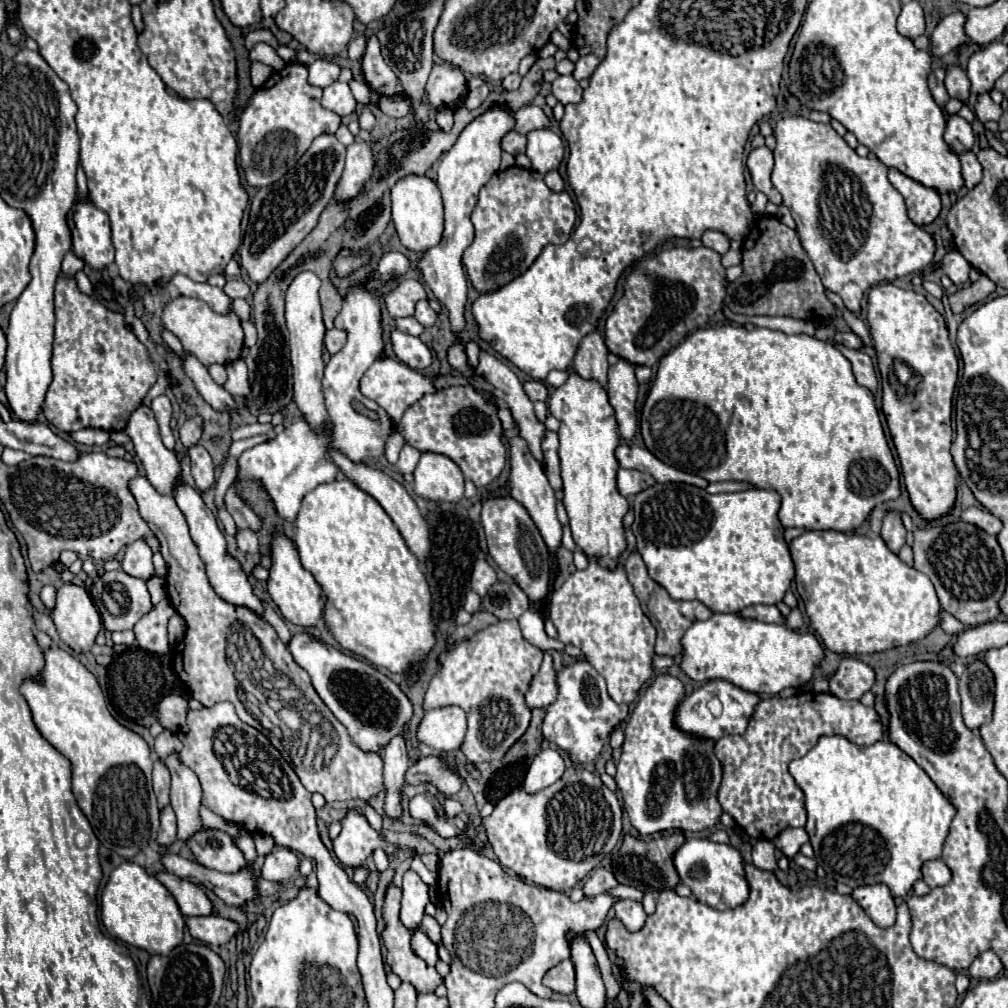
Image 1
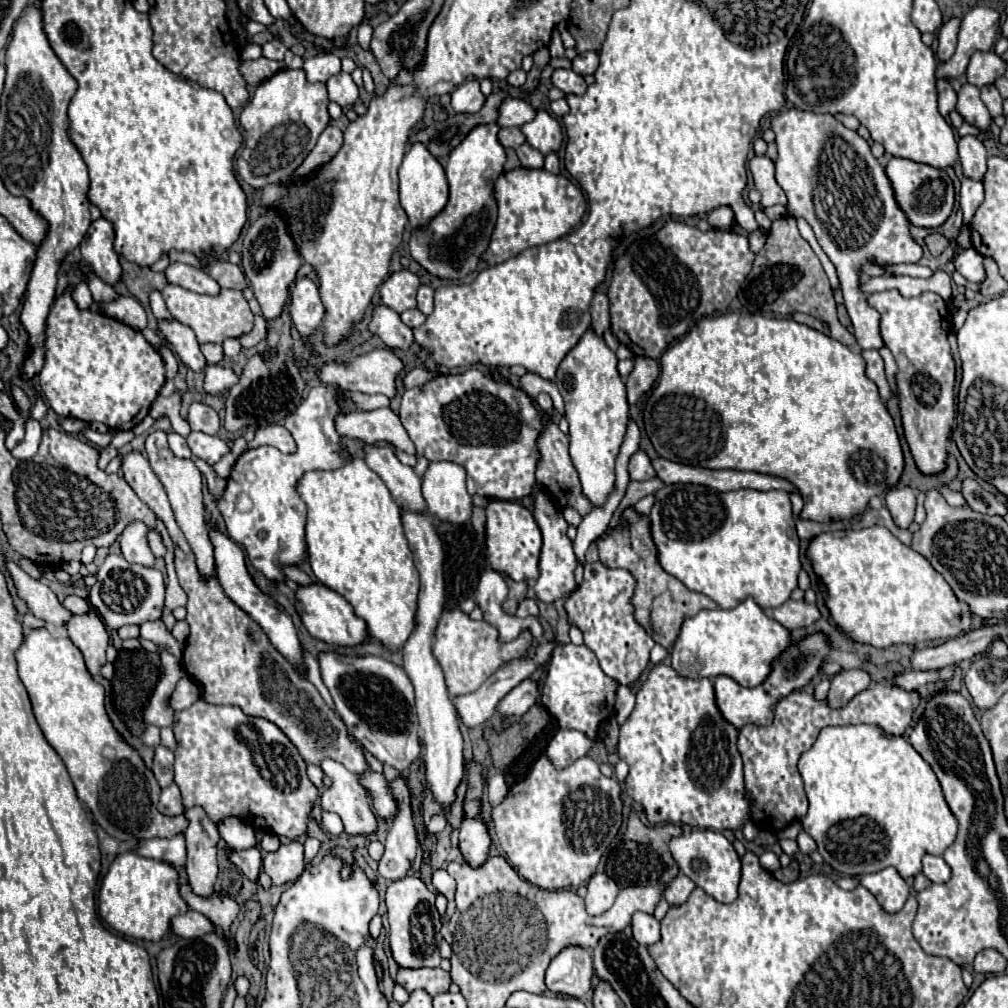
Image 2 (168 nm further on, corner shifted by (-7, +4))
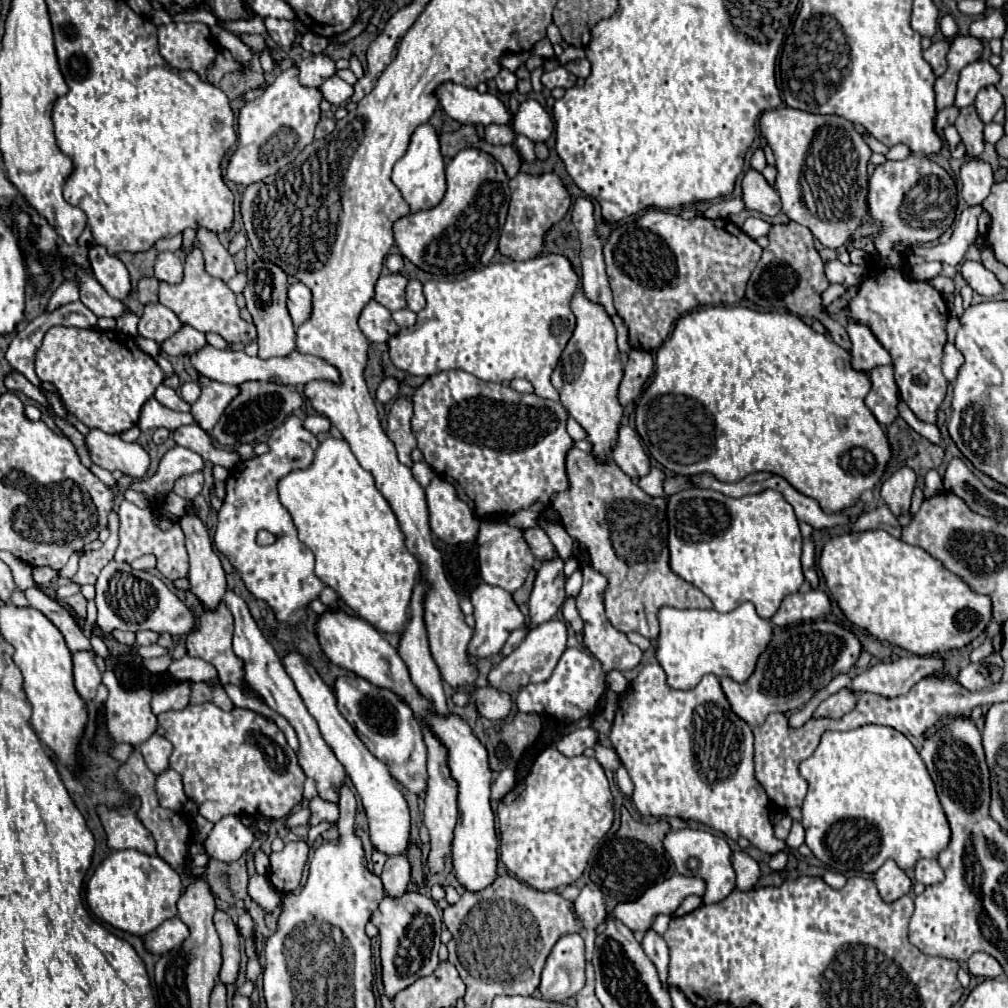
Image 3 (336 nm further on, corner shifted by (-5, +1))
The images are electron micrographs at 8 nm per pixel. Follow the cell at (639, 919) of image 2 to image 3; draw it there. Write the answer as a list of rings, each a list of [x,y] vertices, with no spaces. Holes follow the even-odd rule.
[[[649,929],[641,941],[641,947],[645,951],[645,955],[655,963],[657,971],[659,971],[659,977],[663,981],[663,985],[667,987],[665,979],[667,979],[667,963],[669,963],[669,949],[667,949],[667,943],[665,939],[655,933],[653,929]]]

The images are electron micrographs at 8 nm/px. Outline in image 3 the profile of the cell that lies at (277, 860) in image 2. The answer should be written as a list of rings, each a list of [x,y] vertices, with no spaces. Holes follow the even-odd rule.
[[[295,841],[295,843],[287,843],[281,853],[269,855],[271,861],[269,879],[279,893],[289,893],[297,889],[307,861],[307,853],[309,853],[307,843]]]

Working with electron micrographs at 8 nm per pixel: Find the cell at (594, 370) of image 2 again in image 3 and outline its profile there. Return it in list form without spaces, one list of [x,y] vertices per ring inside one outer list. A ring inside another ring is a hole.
[[[583,291],[573,295],[571,309],[577,317],[577,327],[551,375],[551,383],[561,395],[561,405],[585,429],[585,441],[593,445],[591,455],[597,461],[607,463],[611,459],[613,447],[617,447],[617,431],[623,417],[623,407],[617,401],[617,387],[621,383],[623,365],[619,361],[615,343],[615,327],[605,309],[591,303]]]

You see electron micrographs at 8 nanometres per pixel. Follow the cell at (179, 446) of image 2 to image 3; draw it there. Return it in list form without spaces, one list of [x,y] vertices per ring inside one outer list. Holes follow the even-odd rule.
[[[173,447],[169,449],[161,463],[159,463],[159,469],[157,473],[143,481],[143,483],[137,483],[133,481],[131,487],[137,489],[137,491],[143,491],[149,495],[149,499],[153,499],[155,495],[159,493],[165,493],[165,491],[171,491],[173,489],[173,483],[181,477],[181,475],[189,475],[189,473],[195,473],[199,471],[201,467],[205,465],[205,461],[201,459],[201,455],[197,455],[195,451],[191,449],[185,449],[185,447]]]

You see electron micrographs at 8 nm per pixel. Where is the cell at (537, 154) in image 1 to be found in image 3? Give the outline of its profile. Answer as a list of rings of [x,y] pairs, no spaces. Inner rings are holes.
[[[533,99],[523,101],[513,119],[513,131],[525,135],[533,143],[545,143],[553,135],[553,121],[547,111]]]

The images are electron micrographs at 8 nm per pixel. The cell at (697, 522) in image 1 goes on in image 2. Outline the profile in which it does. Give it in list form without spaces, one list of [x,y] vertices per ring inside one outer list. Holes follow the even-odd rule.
[[[671,484],[655,492],[657,500],[649,514],[651,532],[659,548],[659,564],[665,572],[681,580],[689,590],[701,592],[715,600],[719,608],[735,608],[745,598],[753,598],[763,610],[777,608],[789,600],[797,588],[797,576],[801,570],[799,560],[799,536],[791,514],[789,494],[783,490],[735,490],[717,492],[697,484]]]

